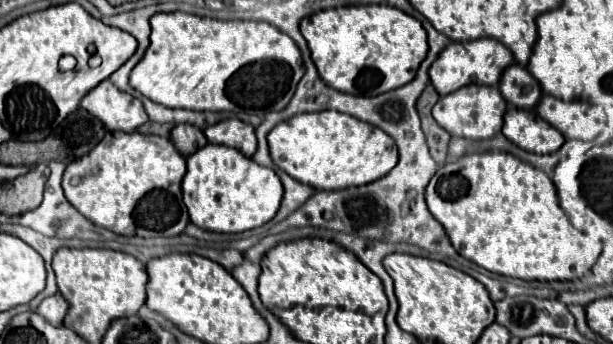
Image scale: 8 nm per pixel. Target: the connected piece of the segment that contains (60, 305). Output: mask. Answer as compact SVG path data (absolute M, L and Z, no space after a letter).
M54 293L50 297L46 297L38 309L36 309L42 317L46 317L46 321L50 321L52 325L62 325L66 311L68 311L68 303L60 293Z

